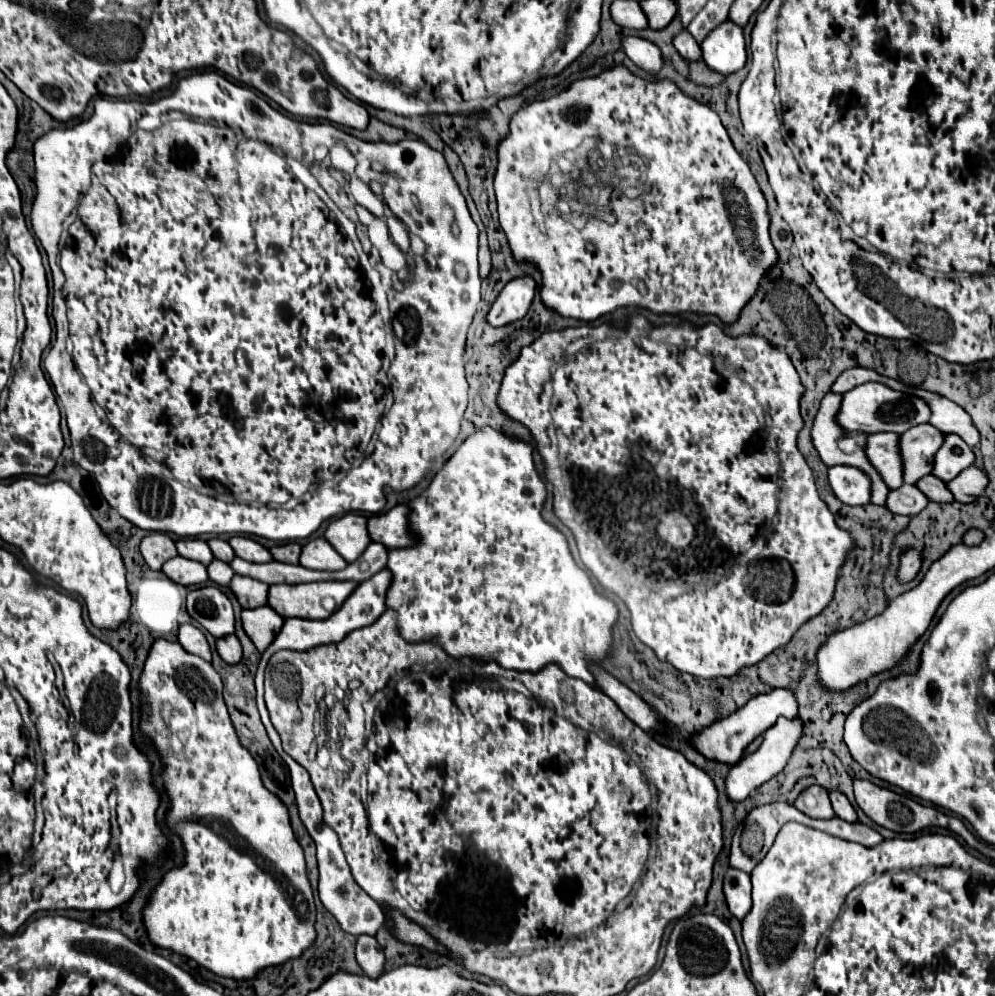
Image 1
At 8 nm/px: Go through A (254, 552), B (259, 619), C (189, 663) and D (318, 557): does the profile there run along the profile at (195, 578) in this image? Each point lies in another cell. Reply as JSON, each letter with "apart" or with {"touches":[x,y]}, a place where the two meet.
{"A":"apart","B":"apart","C":"apart","D":"apart"}

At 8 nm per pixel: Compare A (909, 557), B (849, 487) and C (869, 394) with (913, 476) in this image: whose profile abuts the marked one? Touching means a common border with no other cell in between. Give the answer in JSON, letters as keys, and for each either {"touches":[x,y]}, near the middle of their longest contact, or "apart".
{"A":"apart","B":"apart","C":{"touches":[913,426]}}

